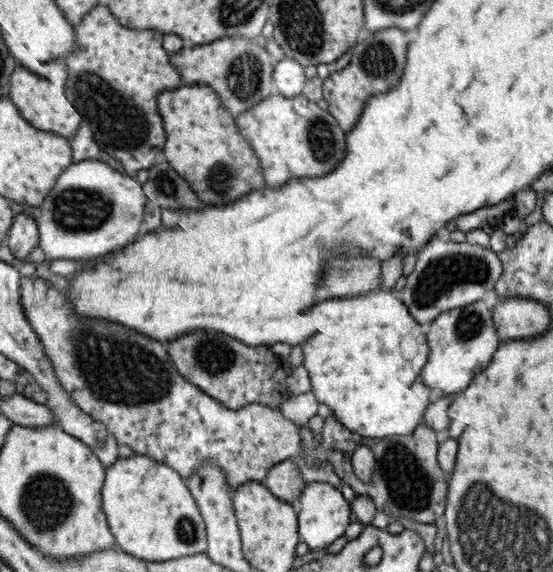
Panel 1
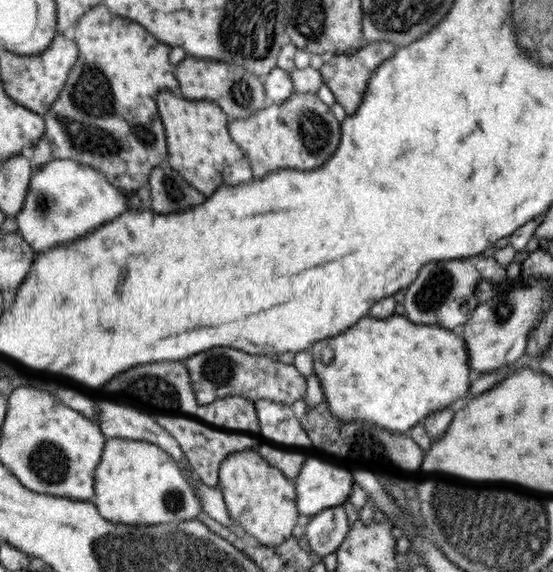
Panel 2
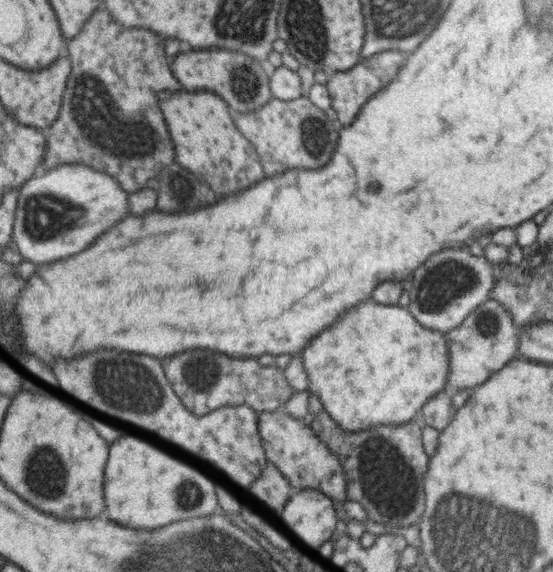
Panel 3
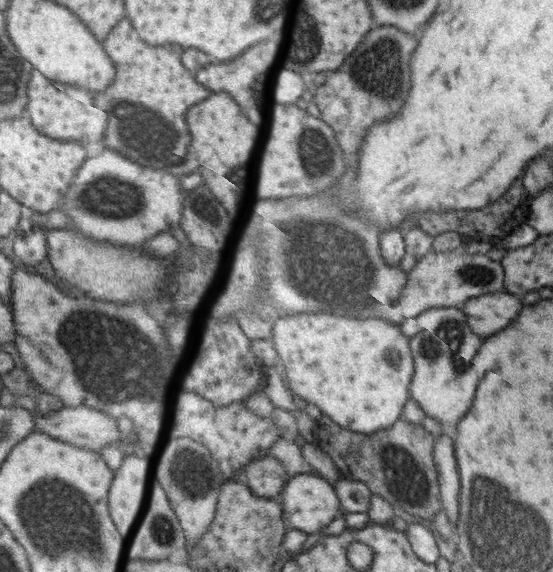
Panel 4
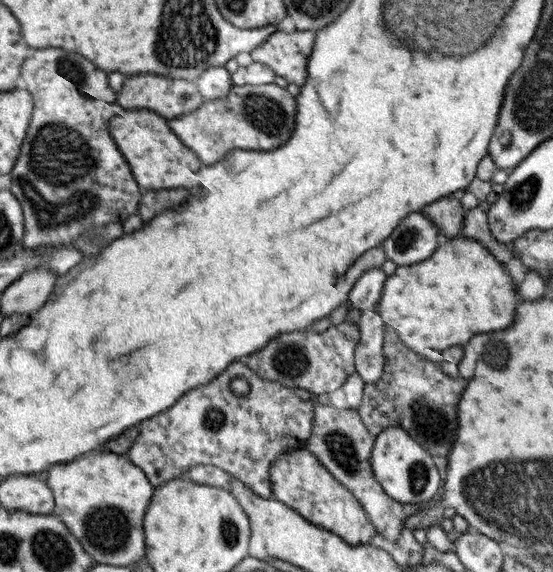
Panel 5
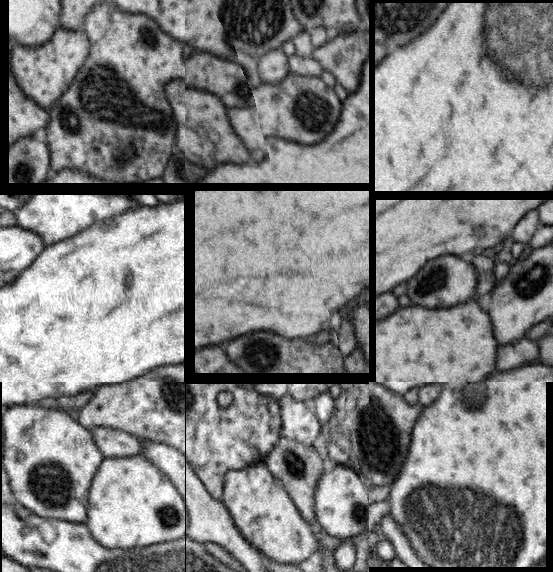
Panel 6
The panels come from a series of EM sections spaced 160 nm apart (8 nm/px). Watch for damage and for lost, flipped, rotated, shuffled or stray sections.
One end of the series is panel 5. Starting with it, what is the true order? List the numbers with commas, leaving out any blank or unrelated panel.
5, 6, 2, 3, 1, 4

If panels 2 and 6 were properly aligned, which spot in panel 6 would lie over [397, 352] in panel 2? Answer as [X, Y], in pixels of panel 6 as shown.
[407, 340]

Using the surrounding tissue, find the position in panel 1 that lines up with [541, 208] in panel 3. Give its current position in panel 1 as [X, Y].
[528, 194]

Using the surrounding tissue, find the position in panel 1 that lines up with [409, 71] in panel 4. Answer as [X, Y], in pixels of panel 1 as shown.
[414, 64]

